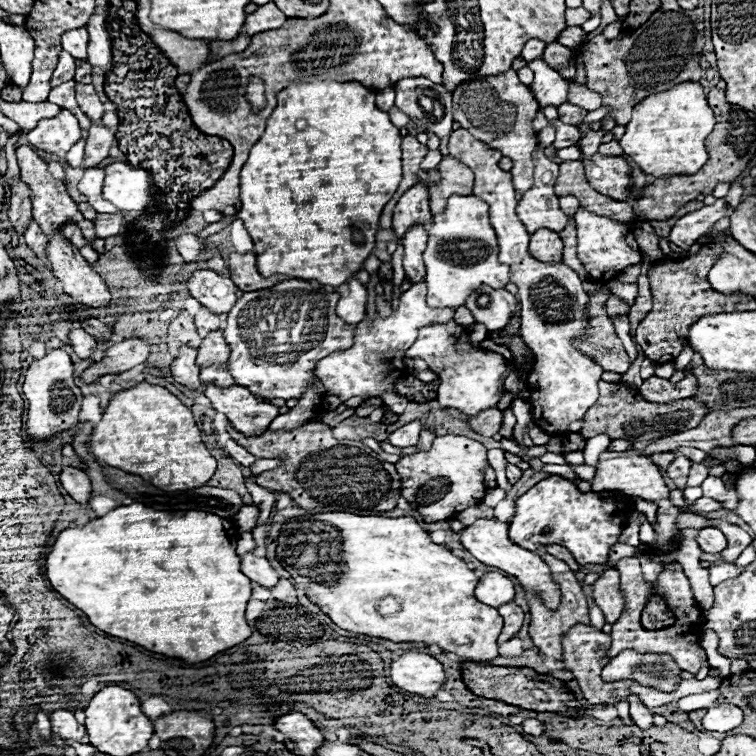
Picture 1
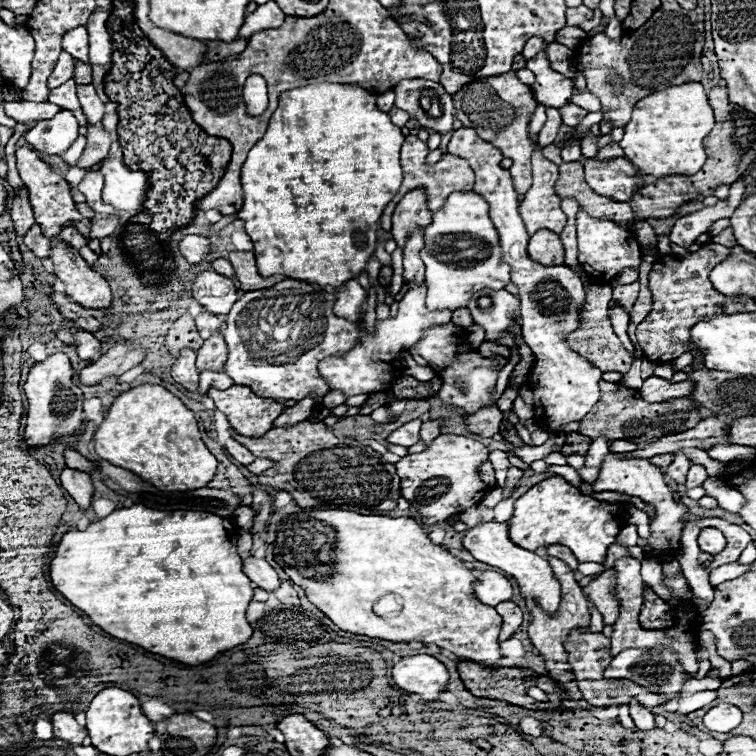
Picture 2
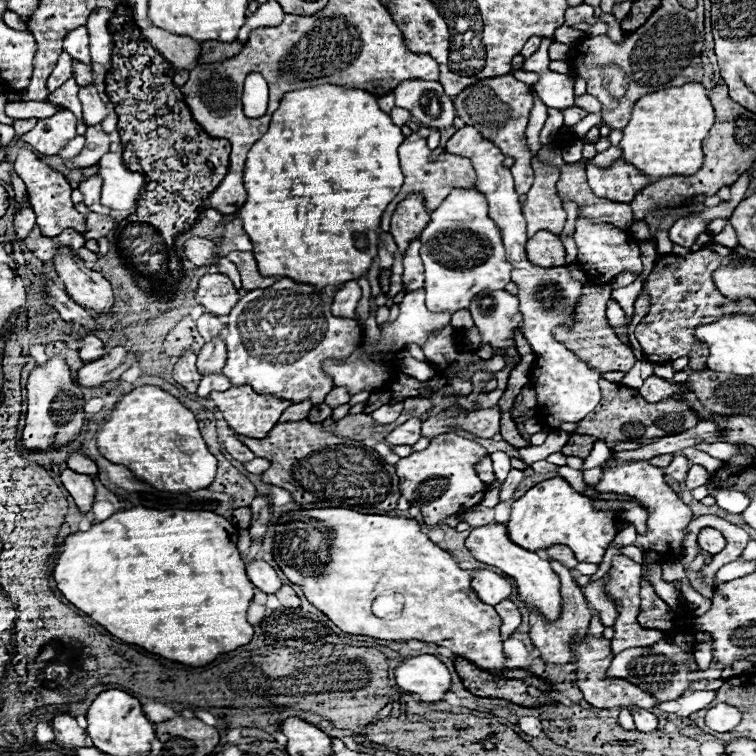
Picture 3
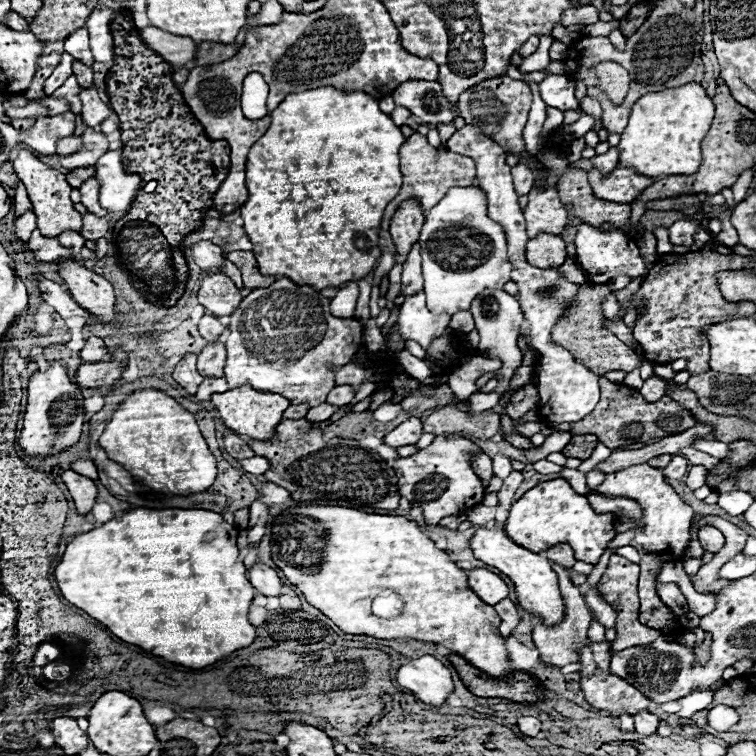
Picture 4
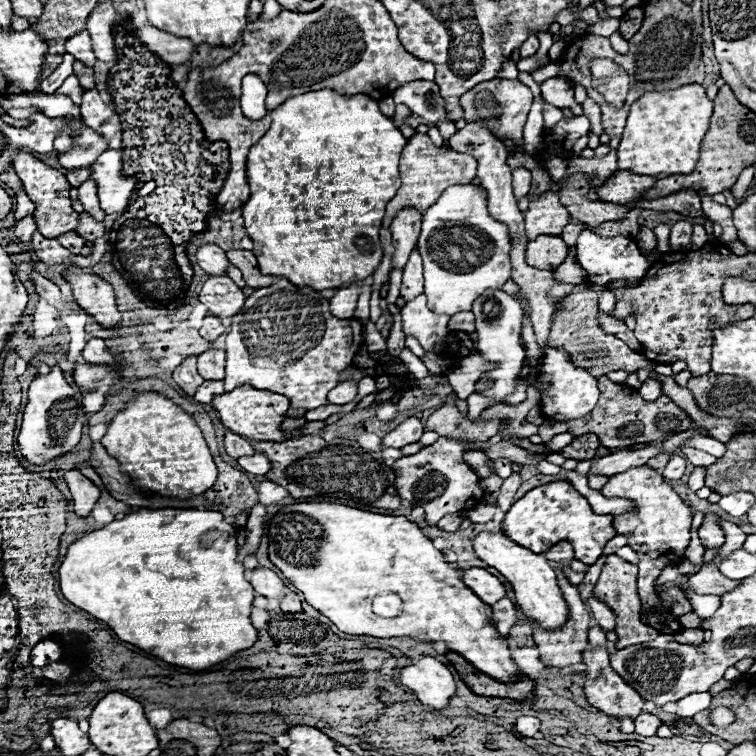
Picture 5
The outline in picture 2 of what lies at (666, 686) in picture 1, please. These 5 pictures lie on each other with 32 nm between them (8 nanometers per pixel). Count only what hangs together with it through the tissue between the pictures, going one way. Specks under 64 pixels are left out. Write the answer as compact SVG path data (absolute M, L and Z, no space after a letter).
M638 648L624 650L612 658L610 666L604 670L604 676L632 680L632 682L640 684L642 688L650 688L650 692L658 692L660 696L668 696L668 698L674 698L682 690L686 680L696 678L696 674L686 674L686 670L680 666L678 656L674 656L674 652L670 652L670 648L654 648L650 652L642 652Z

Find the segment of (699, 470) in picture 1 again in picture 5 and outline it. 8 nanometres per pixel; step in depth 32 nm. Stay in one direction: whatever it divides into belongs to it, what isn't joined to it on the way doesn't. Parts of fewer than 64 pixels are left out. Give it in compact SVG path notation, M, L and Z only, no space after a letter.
M694 468L692 474L690 474L690 480L688 480L688 488L692 492L700 490L704 486L704 468Z

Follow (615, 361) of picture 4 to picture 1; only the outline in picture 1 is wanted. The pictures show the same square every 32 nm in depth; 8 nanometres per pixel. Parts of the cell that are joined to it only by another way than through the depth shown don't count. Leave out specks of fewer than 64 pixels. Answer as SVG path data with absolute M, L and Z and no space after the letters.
M600 288L598 292L588 294L590 296L590 324L586 326L586 332L574 340L574 346L594 358L606 372L618 372L624 374L630 368L630 358L620 342L620 338L614 332L614 324L606 314L606 296L610 294L610 288Z

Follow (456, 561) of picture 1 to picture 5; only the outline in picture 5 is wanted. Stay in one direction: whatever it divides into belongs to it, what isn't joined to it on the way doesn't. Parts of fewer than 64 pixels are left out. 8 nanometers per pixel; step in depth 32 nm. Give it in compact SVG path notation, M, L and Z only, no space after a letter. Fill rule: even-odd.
M294 502L294 504L286 504L282 506L268 522L266 522L266 530L268 530L268 540L270 540L270 546L268 546L268 558L272 560L272 564L284 572L284 576L304 594L306 602L310 606L314 606L316 610L320 610L326 618L330 618L338 630L346 632L346 634L364 634L364 636L374 636L374 638L396 638L396 636L410 636L410 638L420 638L420 640L426 640L426 642L444 642L448 646L448 650L452 652L458 652L462 654L466 660L470 660L478 670L486 672L488 676L494 676L494 680L516 680L522 672L518 670L518 666L514 664L512 660L512 652L508 650L508 640L502 638L492 620L490 620L490 612L492 608L488 604L484 604L478 596L474 596L474 592L470 592L466 588L466 584L462 582L462 574L458 574L456 568L452 568L444 554L440 550L436 550L432 546L432 540L428 540L422 530L418 528L416 522L410 522L406 516L390 516L390 514L374 514L374 512L366 512L366 510L360 510L360 508L352 508L352 506L346 506L346 504L336 504L336 502ZM382 592L392 592L392 594L398 594L404 602L404 608L398 616L394 618L382 618L378 614L372 612L372 602L378 594Z

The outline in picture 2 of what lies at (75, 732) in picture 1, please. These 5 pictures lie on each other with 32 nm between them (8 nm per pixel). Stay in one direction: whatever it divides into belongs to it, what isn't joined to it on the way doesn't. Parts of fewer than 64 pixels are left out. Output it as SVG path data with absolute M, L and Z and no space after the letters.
M56 712L50 722L54 726L54 738L56 740L62 740L68 748L74 746L74 744L84 744L86 728L78 726L78 722L74 720L74 714Z

